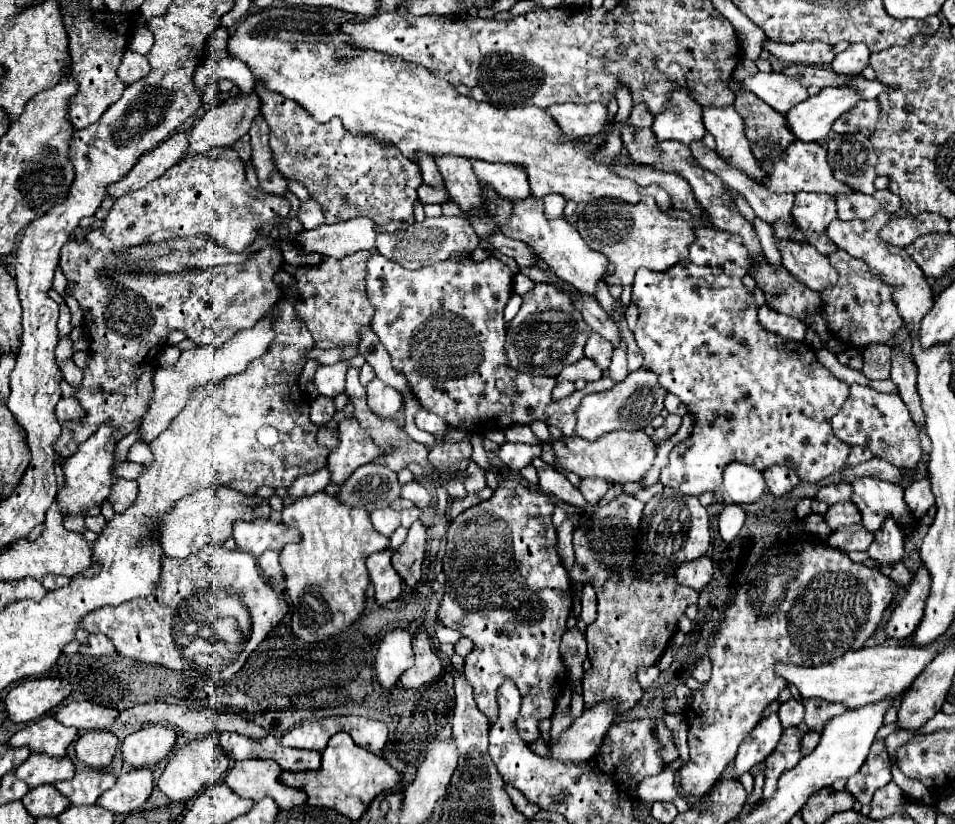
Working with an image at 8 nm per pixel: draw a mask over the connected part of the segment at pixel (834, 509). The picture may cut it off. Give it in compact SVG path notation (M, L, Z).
M839 502L829 506L829 510L825 512L825 520L833 530L837 530L839 526L861 524L861 514L853 502Z

